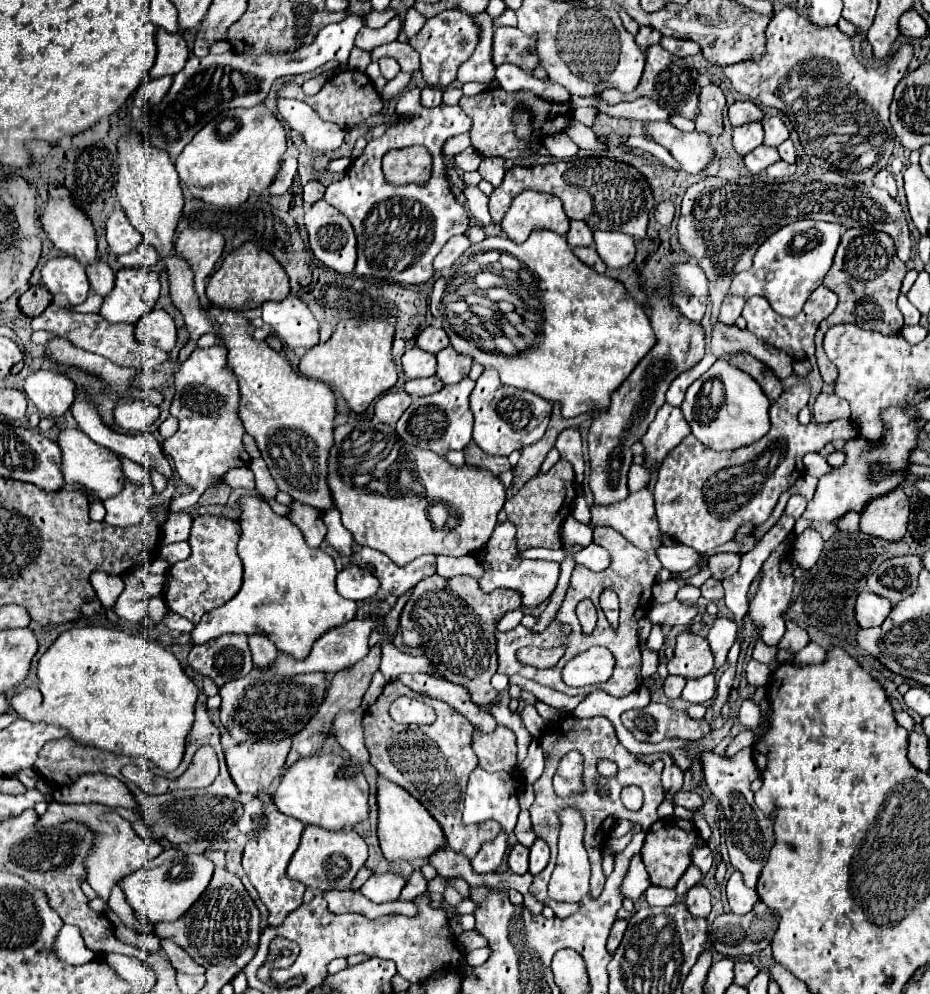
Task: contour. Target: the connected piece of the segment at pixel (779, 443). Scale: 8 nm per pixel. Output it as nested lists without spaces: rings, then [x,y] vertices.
[[[807,383],[793,385],[789,391],[771,403],[771,429],[759,441],[733,449],[713,451],[687,435],[675,449],[669,451],[659,469],[655,483],[655,509],[659,529],[693,547],[699,553],[711,553],[719,545],[733,539],[735,529],[747,521],[761,525],[769,519],[779,495],[787,491],[803,473],[803,455],[819,451],[833,439],[853,439],[858,429],[850,419],[837,419],[829,425],[801,425],[797,413],[809,401],[811,387]]]

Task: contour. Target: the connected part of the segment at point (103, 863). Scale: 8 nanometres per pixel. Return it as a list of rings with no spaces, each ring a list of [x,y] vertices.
[[[52,802],[49,804],[45,814],[39,819],[39,825],[41,827],[51,827],[51,825],[59,825],[63,821],[69,821],[69,819],[75,819],[75,821],[85,821],[87,827],[91,827],[91,831],[95,831],[99,837],[97,837],[97,845],[93,849],[93,853],[87,857],[87,871],[89,871],[89,885],[99,893],[99,897],[103,901],[107,901],[113,885],[131,875],[133,871],[141,869],[147,861],[155,859],[163,847],[157,845],[155,841],[145,841],[141,839],[133,829],[131,829],[131,823],[123,817],[119,817],[113,809],[105,807],[105,805],[91,803],[91,804],[65,804]]]

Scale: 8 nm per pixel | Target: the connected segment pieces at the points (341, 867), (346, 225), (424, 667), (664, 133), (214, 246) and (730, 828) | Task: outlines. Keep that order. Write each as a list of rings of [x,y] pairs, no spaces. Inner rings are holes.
[[[307,825],[303,841],[289,861],[287,877],[317,891],[333,891],[333,889],[343,891],[349,887],[349,883],[353,881],[357,871],[365,865],[365,861],[367,861],[367,845],[353,829],[327,831],[321,827]]]
[[[319,199],[317,203],[305,209],[305,229],[309,233],[309,247],[323,265],[343,275],[353,273],[355,261],[357,261],[357,239],[353,233],[353,225],[339,209],[329,205],[325,199]]]
[[[375,631],[369,639],[369,645],[381,645],[381,673],[385,675],[387,681],[397,679],[397,675],[401,673],[429,673],[439,677],[439,673],[435,671],[435,667],[431,665],[431,661],[425,655],[413,657],[413,655],[405,655],[401,653],[389,639],[385,639],[385,635],[381,631]]]
[[[659,121],[655,125],[645,123],[645,129],[655,143],[671,151],[671,155],[683,165],[687,173],[699,175],[705,171],[705,167],[711,165],[715,151],[707,133],[683,133],[669,121]]]
[[[185,229],[177,237],[177,253],[191,261],[195,273],[195,289],[203,305],[211,305],[205,297],[207,277],[211,275],[215,263],[225,249],[225,237],[215,229]]]
[[[749,747],[749,749],[739,751],[735,755],[735,759],[727,759],[727,757],[721,757],[715,753],[703,753],[703,769],[705,769],[707,787],[721,803],[723,815],[727,819],[725,843],[729,849],[731,865],[735,871],[739,871],[743,875],[743,881],[749,887],[755,887],[757,879],[761,875],[761,869],[769,859],[769,851],[775,843],[775,833],[773,833],[771,819],[753,801],[751,783],[759,777],[759,769],[753,759],[753,749]]]

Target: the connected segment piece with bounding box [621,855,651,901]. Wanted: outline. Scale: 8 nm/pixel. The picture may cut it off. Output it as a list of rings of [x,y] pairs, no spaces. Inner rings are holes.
[[[635,855],[635,857],[631,859],[627,877],[625,877],[623,885],[621,885],[621,891],[623,891],[625,897],[637,901],[639,895],[645,893],[645,889],[647,889],[649,885],[651,885],[651,881],[649,881],[649,875],[647,875],[647,871],[645,871],[645,865],[643,865],[641,857]]]

